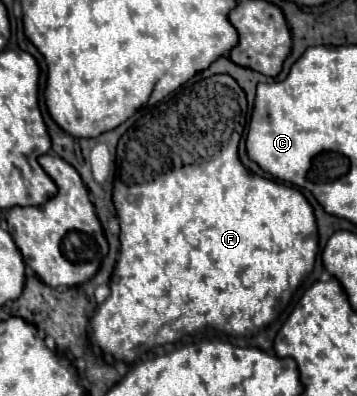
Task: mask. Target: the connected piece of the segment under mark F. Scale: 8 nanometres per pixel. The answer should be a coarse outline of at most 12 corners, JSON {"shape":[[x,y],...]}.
{"shape":[[246,96],[122,134],[116,362],[252,336],[312,272],[312,206],[238,160]]}

